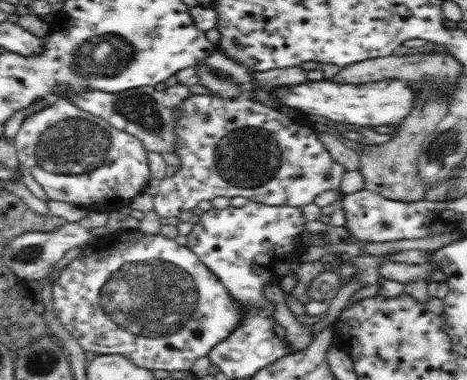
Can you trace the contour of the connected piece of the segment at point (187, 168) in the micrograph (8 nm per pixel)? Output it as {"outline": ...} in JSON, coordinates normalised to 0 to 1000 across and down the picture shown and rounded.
{"outline":[[[413,250],[411,258],[396,263],[388,282],[388,303],[379,311],[377,350],[377,395],[381,395],[381,413],[385,416],[388,437],[364,466],[351,466],[343,482],[343,503],[338,513],[328,521],[330,555],[343,571],[381,571],[390,555],[405,555],[424,542],[430,529],[452,529],[463,518],[522,518],[529,529],[565,537],[576,542],[606,542],[619,539],[640,547],[645,539],[660,539],[672,532],[677,516],[696,503],[726,500],[732,463],[743,453],[734,434],[719,429],[711,418],[711,405],[694,387],[692,371],[679,358],[679,345],[670,332],[651,329],[651,324],[634,324],[627,318],[627,303],[604,303],[593,287],[580,287],[576,279],[544,268],[533,261],[488,263],[486,258],[467,258],[445,250]]]}

